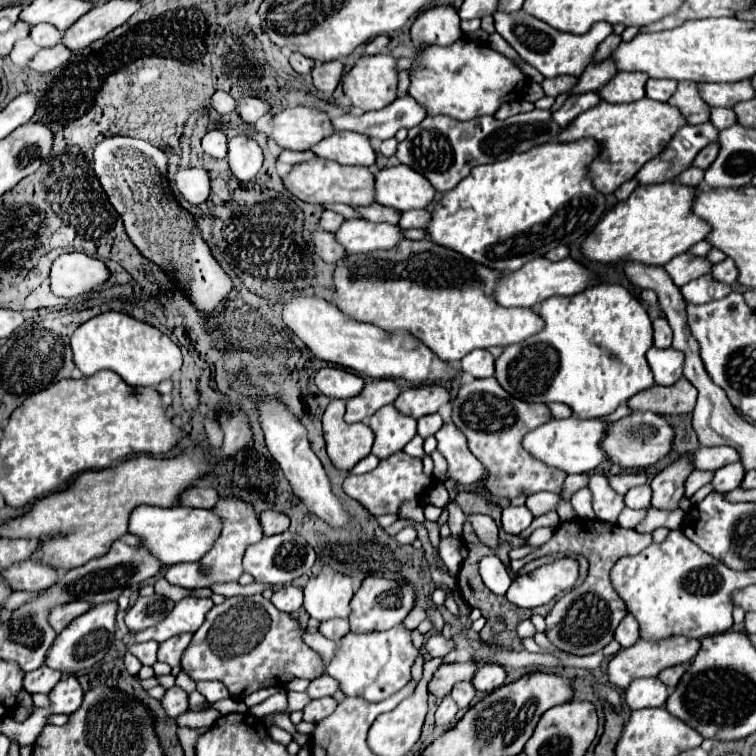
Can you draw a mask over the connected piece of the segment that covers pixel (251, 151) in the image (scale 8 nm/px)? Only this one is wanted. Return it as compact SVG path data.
M235 136L229 140L227 160L233 176L239 182L251 182L263 166L263 152L255 140L247 136Z

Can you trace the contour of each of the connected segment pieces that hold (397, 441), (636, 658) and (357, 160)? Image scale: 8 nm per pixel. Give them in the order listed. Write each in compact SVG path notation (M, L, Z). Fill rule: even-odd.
M393 404L377 410L369 420L371 430L375 432L373 454L377 458L387 458L399 450L417 434L417 420L395 410Z
M683 636L663 638L661 642L639 638L631 648L623 648L623 650L619 650L613 656L613 660L609 662L609 670L607 670L609 680L613 684L617 684L619 688L627 688L635 678L641 678L641 676L657 676L661 670L665 670L669 666L685 664L685 662L693 660L695 654L699 652L699 646L701 646L699 640L695 640L695 638L683 638Z
M333 132L329 138L323 138L319 144L315 144L311 152L339 164L371 166L375 162L375 152L367 136L353 132Z

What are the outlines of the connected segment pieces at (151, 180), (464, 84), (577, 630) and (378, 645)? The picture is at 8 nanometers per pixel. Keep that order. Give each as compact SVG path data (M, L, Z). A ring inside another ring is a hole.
M109 138L97 144L93 152L93 170L99 176L109 202L121 214L125 230L139 252L163 270L171 272L171 278L187 290L195 308L201 314L211 316L231 292L233 282L211 256L209 246L201 240L193 216L183 210L167 190L167 156L145 140ZM163 198L171 198L171 202L163 202Z
M461 38L447 48L419 48L419 54L413 58L413 66L409 68L409 78L411 86L407 94L427 110L427 116L449 116L459 122L483 114L495 114L501 104L513 100L515 88L521 80L525 88L525 76L513 60L495 52L485 42L469 38Z
M573 518L569 522L561 522L553 538L543 546L539 546L535 552L527 554L521 560L511 560L511 568L515 572L519 572L527 562L553 552L575 552L575 554L583 554L589 560L587 580L579 588L573 588L569 594L559 598L551 608L551 612L545 616L545 624L547 624L545 634L555 648L575 656L589 656L603 650L613 640L619 622L627 614L627 608L625 602L619 598L619 594L615 594L615 588L611 586L611 566L615 566L619 558L639 554L651 542L653 542L651 534L623 530L603 520Z
M401 624L379 634L349 632L339 640L337 656L327 666L327 674L339 682L339 690L345 696L365 698L367 702L381 702L411 680L411 666L415 664L417 656L419 650L411 644L409 630L405 630Z

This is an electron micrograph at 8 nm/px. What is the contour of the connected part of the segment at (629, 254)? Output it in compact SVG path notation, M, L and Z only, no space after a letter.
M649 184L637 186L631 196L617 202L597 226L587 234L581 244L581 254L589 262L597 264L617 264L621 260L621 270L629 262L639 262L645 266L663 266L673 256L687 252L695 242L703 240L709 232L705 220L691 214L695 190L681 184Z

